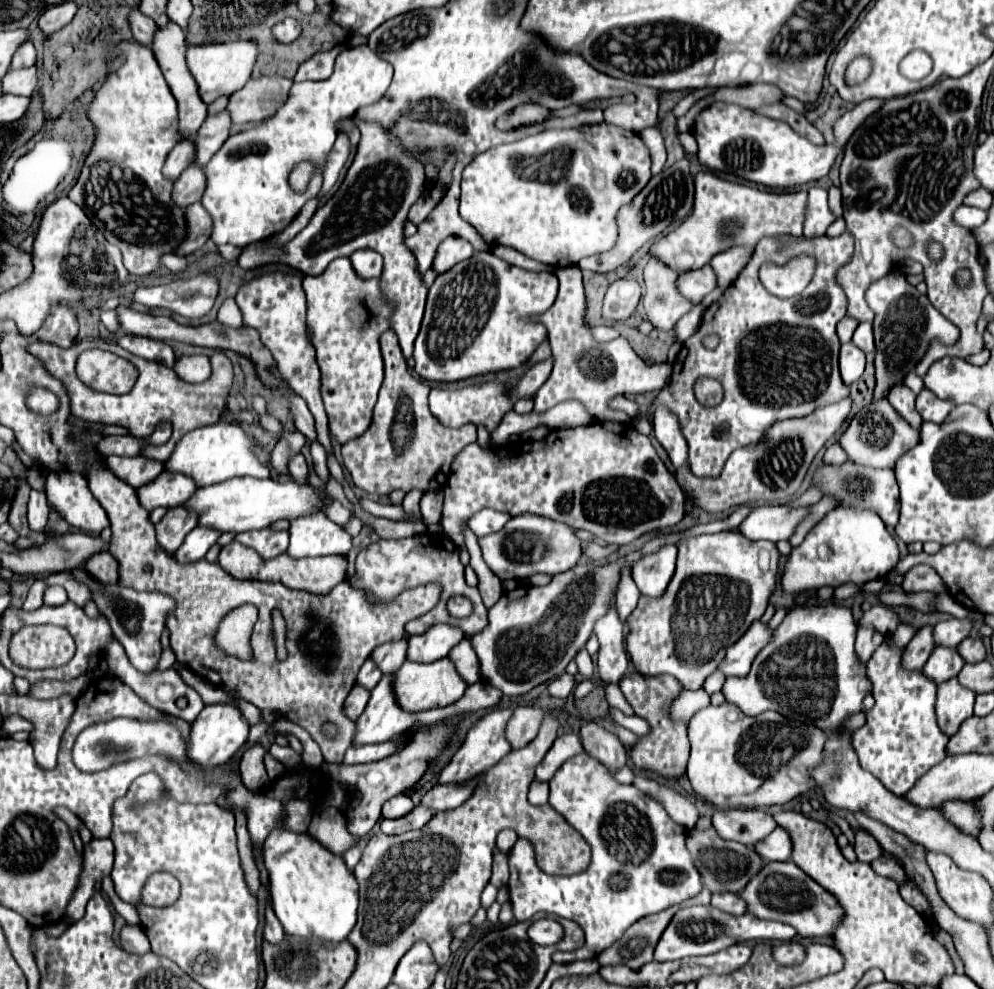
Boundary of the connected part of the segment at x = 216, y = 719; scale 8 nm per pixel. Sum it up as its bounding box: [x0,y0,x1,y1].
[188,704,248,768]

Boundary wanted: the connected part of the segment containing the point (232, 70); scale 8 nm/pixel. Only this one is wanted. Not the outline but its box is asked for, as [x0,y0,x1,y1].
[186,42,258,104]

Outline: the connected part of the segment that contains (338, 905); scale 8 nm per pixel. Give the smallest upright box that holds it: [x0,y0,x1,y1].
[264,826,358,942]

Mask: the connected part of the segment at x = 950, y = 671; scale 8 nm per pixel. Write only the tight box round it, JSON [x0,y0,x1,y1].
[922,648,964,684]

